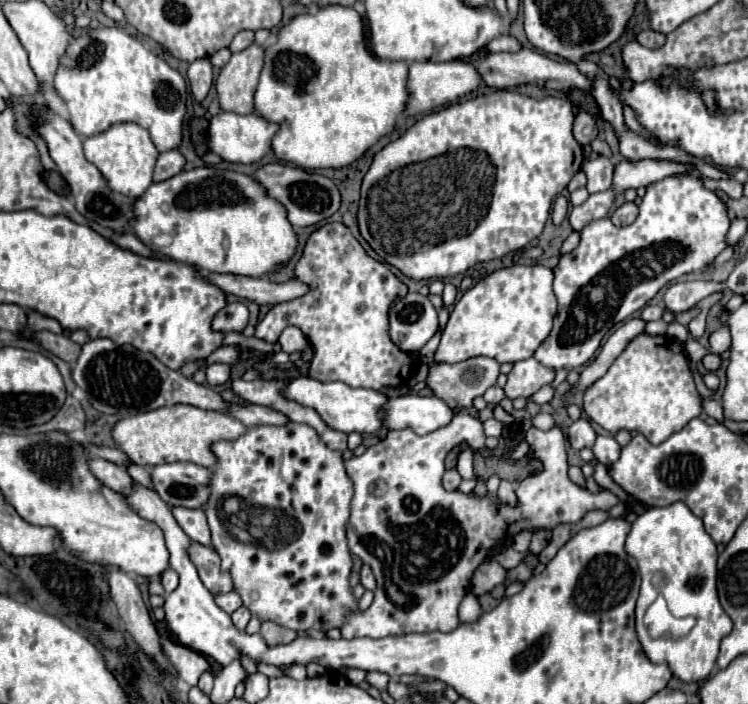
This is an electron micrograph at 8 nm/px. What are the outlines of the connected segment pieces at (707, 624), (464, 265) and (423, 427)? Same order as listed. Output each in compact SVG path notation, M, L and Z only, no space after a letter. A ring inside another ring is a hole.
M674 502L664 508L646 508L626 536L626 552L636 558L642 588L636 602L636 632L652 662L666 662L672 674L684 682L702 682L710 676L722 638L732 630L732 620L722 610L716 592L716 544L706 534L702 520L690 512L684 502ZM660 592L674 592L674 606L688 606L688 614L696 616L696 626L684 638L660 636L652 638L642 622L644 612Z
M498 90L492 94L477 95L472 100L452 104L448 108L442 108L438 112L432 112L418 120L404 136L398 140L386 144L372 160L370 170L366 172L362 180L362 196L360 196L360 208L358 208L358 226L362 238L372 246L372 250L398 268L404 276L414 278L414 280L430 280L430 278L452 278L458 274L464 274L468 268L472 268L478 262L488 262L494 258L502 258L510 252L522 250L528 242L532 242L544 228L548 214L550 214L550 204L554 198L566 188L566 184L572 180L572 176L580 170L584 162L584 152L582 146L574 140L572 136L572 122L574 122L574 112L572 104L566 98L544 98L544 100L534 100L515 91Z
M398 396L390 398L382 408L380 418L388 430L412 428L416 434L430 434L450 424L454 410L438 396Z

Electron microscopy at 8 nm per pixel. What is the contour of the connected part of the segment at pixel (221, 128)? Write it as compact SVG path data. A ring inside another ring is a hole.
M220 112L210 122L210 150L216 152L220 158L228 162L240 162L240 164L252 164L262 160L270 152L270 144L274 134L278 132L278 124L264 120L258 114L236 114L236 112Z

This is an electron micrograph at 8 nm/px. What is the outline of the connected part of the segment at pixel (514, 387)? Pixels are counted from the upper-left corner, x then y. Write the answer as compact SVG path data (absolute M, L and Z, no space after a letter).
M534 358L514 362L512 370L508 372L508 382L504 386L504 394L510 400L516 400L520 396L528 398L534 392L538 392L542 386L550 384L554 380L554 376L556 376L556 370L538 364L538 360L534 360Z

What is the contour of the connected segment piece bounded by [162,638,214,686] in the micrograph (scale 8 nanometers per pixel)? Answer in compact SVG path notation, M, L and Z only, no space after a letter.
M164 638L164 640L162 640L162 648L164 648L166 658L168 658L170 664L174 666L174 670L178 672L178 676L180 676L184 682L188 682L190 686L196 686L198 678L200 678L204 672L210 672L210 674L214 676L212 668L208 666L208 660L206 660L202 654L198 654L198 652L194 652L194 650L182 646L182 644L176 644L176 642L170 640L170 638Z

